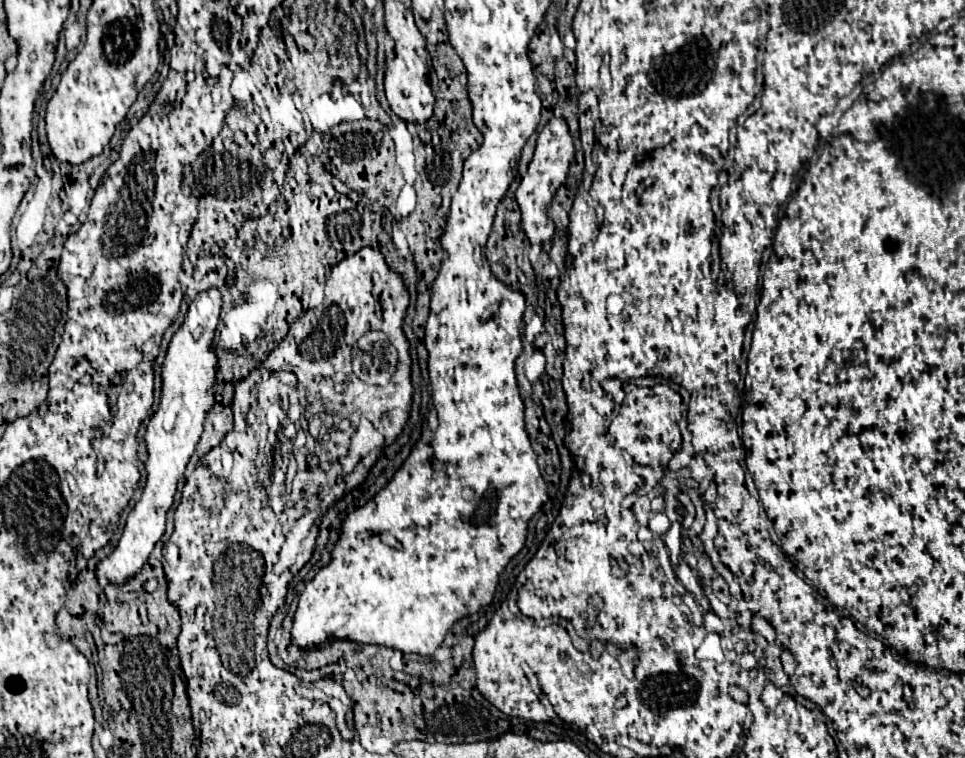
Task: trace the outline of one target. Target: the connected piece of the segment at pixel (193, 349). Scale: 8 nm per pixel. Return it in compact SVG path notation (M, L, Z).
M208 288L200 292L198 298L192 302L180 330L172 336L164 364L162 364L162 396L156 414L150 418L146 428L146 472L148 480L142 490L140 500L128 514L124 532L116 548L100 560L96 568L96 578L104 578L114 586L124 586L132 580L142 566L146 564L150 552L154 550L156 542L162 538L166 530L166 514L172 508L176 486L180 476L186 470L186 464L202 436L202 426L206 414L216 404L216 374L220 372L220 360L214 352L214 334L220 324L224 300L218 288Z

